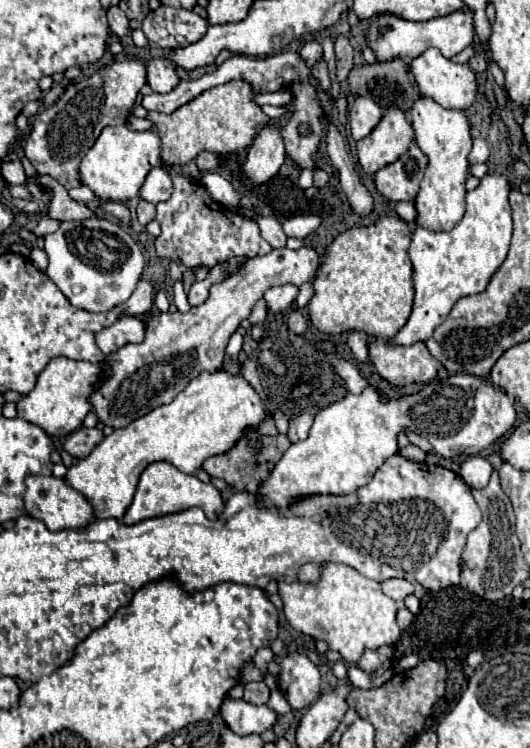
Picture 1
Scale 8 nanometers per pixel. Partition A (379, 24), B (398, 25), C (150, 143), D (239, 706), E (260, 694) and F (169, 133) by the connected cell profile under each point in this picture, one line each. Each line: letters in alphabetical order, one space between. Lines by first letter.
A B
C
D
E
F

